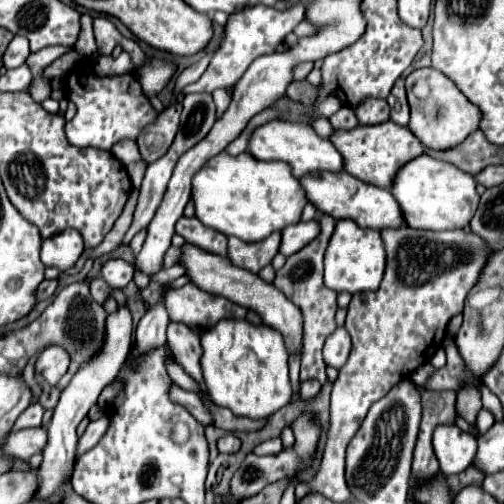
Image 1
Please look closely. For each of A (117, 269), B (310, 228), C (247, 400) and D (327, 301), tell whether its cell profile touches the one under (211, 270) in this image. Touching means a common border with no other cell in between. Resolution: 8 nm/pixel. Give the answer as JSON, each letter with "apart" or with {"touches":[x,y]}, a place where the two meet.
{"A":"apart","B":"apart","C":{"touches":[282,336]},"D":{"touches":[299,311]}}

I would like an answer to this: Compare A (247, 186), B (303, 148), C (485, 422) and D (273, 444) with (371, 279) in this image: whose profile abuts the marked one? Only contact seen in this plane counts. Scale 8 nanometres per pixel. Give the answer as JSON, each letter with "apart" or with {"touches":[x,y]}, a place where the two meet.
{"A":"apart","B":"apart","C":"apart","D":"apart"}

